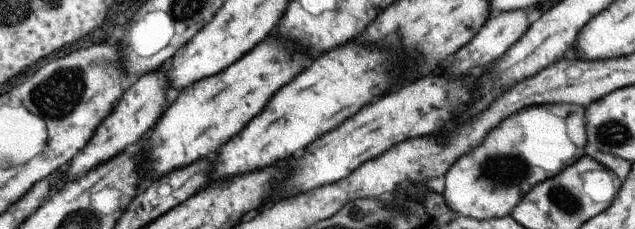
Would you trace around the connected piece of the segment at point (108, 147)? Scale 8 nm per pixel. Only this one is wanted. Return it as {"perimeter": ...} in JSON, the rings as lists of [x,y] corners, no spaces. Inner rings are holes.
{"perimeter":[[[160,72],[154,74],[146,74],[140,76],[132,86],[128,86],[122,94],[122,98],[118,98],[118,102],[114,104],[114,108],[110,110],[110,114],[96,126],[94,136],[90,138],[90,142],[84,146],[84,150],[80,150],[66,168],[66,174],[76,178],[78,174],[88,172],[90,168],[94,168],[96,164],[102,164],[110,158],[114,158],[116,154],[120,154],[128,144],[134,144],[136,140],[140,140],[144,136],[146,130],[152,128],[152,124],[156,122],[156,118],[162,112],[162,104],[166,100],[166,80]]]}

